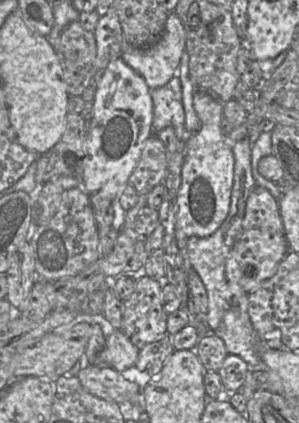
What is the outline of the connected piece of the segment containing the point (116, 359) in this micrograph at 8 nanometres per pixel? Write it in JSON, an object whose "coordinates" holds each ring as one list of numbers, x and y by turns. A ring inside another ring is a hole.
{"coordinates":[[104,314,93,315,93,323,99,324,105,338,105,349,94,364,109,366,125,372,136,365,139,349,119,329,115,329]]}

